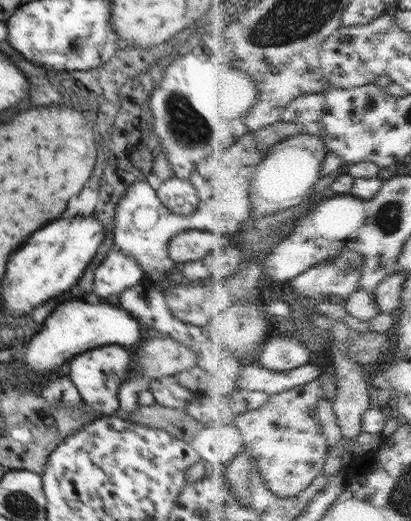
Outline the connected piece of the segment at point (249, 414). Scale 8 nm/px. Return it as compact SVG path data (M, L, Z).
M319 378L301 389L272 394L268 405L262 408L251 408L244 413L219 412L227 430L242 433L245 446L256 460L257 469L273 493L284 499L306 491L320 474L325 473L331 446L318 413L318 403L325 396L326 391Z

